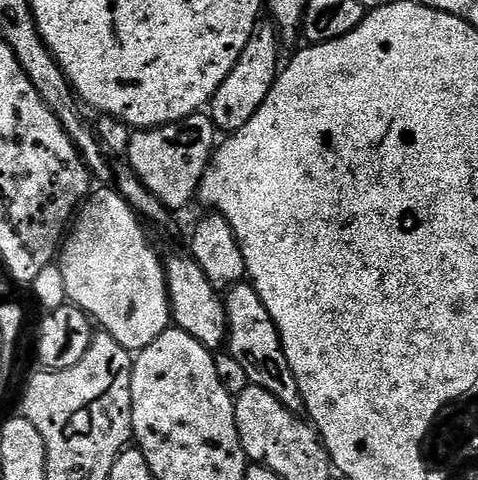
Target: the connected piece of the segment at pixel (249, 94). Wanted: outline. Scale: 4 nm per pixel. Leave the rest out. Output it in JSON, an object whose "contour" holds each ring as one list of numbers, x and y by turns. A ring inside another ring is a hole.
{"contour":[[263,20,253,28,253,36,249,36,249,44,245,44,241,56,237,56,233,72,225,76,221,88,217,88,217,92,211,97,209,117,214,122,216,131,227,136,236,134,241,128,245,128,245,124,249,124,249,120,253,120,257,108,265,104,265,96,269,96,281,69,279,46,281,47,281,39,274,22]]}

